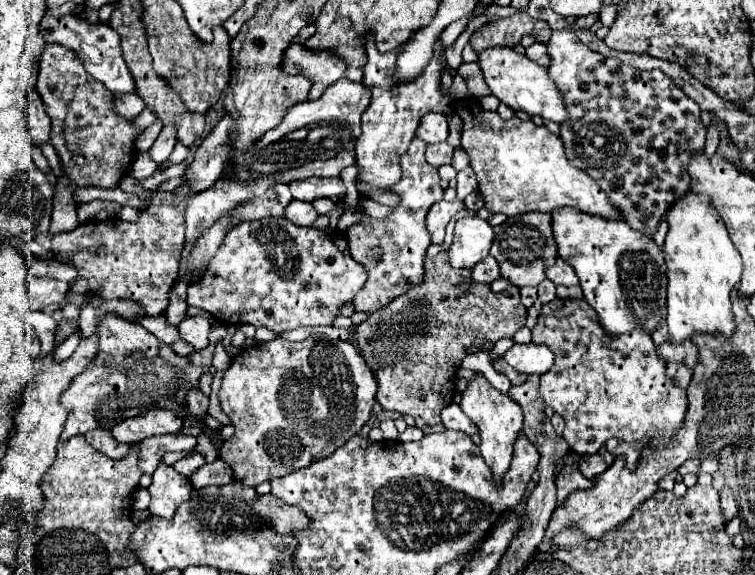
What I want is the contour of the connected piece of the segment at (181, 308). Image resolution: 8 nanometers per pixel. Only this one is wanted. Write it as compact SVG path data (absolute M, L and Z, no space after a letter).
M174 282L170 290L170 304L166 308L166 318L172 326L178 326L186 318L186 288L188 282Z

